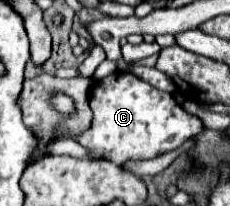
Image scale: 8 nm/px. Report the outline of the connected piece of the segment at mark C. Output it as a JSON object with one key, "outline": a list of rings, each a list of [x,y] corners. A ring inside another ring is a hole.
{"outline":[[[115,71],[109,77],[95,81],[89,89],[89,105],[93,119],[87,131],[81,131],[75,137],[65,127],[55,127],[55,135],[59,139],[77,141],[89,151],[91,157],[111,161],[121,169],[127,161],[155,159],[173,151],[203,129],[201,119],[189,115],[171,93],[159,91],[127,71]]]}

